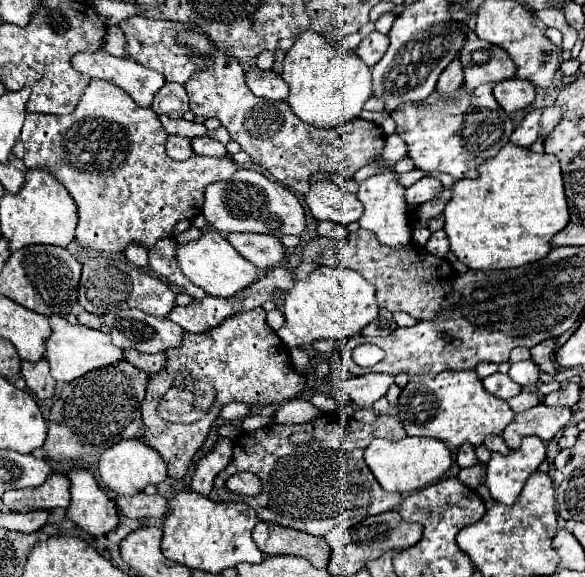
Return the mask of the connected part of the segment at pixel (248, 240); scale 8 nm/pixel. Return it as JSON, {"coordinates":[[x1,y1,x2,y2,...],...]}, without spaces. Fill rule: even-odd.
{"coordinates":[[228,234,226,240,238,254,246,256,246,260,260,270,274,268,286,256,286,248,280,238,270,234]]}

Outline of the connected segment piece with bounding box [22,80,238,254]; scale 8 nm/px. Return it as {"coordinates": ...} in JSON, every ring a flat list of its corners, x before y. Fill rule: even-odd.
{"coordinates":[[90,80,72,114,28,114,22,128,22,144,26,148,24,164,28,168,48,168,76,200,80,214,76,240,84,248,120,254,128,242,138,242,144,248,150,248,158,238,170,238,178,220,200,214,204,188,212,182,228,180,238,168,230,158,192,156,192,160,184,162,172,160,164,154,164,142,166,130,162,130,154,110,136,106,126,92,106,80]]}

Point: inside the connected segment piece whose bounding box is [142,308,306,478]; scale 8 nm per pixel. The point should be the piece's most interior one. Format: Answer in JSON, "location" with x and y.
{"location":[241,359]}

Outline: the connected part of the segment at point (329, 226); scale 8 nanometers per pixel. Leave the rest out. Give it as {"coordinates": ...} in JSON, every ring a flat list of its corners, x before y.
{"coordinates":[[320,222,318,224,318,234,324,236,324,238,332,238,332,240,342,240,346,238,346,228,342,224,336,224,336,222]]}

